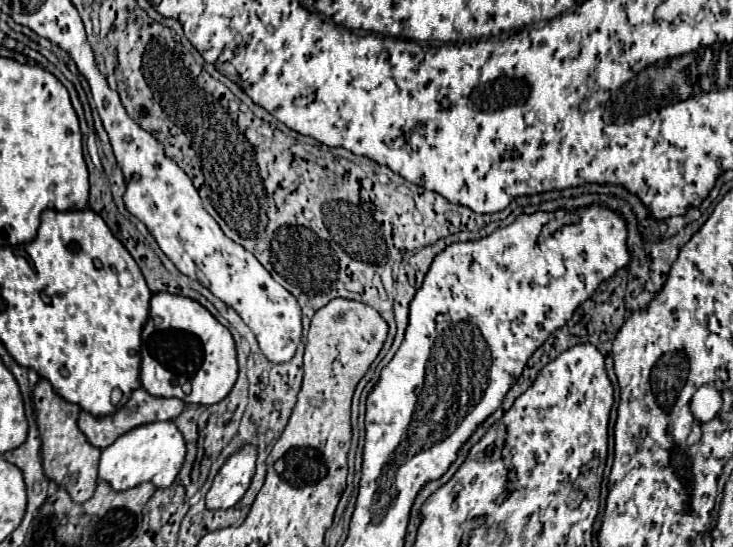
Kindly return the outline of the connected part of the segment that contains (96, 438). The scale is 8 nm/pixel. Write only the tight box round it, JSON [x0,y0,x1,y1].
[79,389,185,449]

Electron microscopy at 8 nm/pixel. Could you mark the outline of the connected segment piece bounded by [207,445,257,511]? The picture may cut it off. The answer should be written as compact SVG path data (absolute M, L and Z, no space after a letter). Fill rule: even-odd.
M245 445L239 453L229 457L229 461L217 473L211 491L207 493L207 509L229 509L243 497L255 473L255 459L257 449L251 445Z

